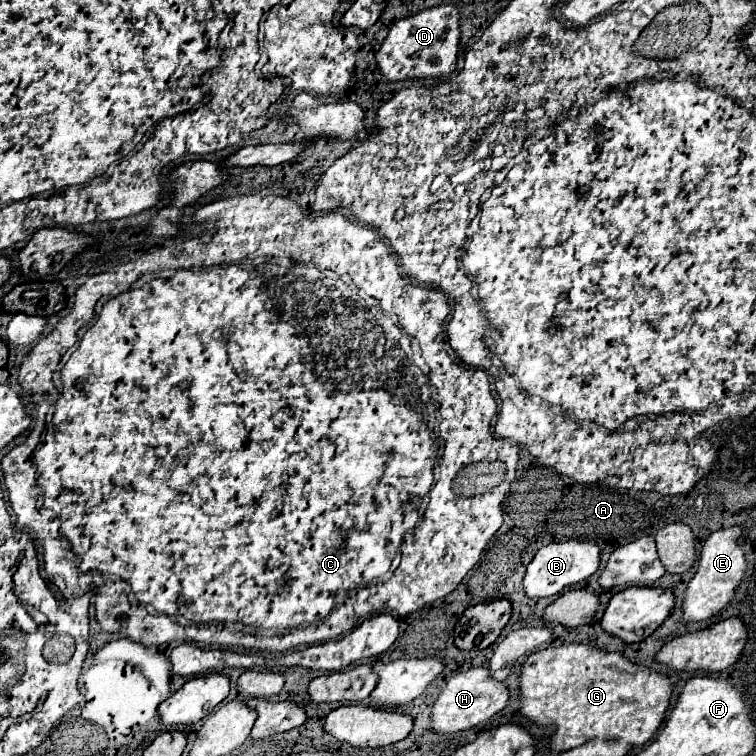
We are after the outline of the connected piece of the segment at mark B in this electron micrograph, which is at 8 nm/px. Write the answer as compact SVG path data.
M570 539L564 543L552 543L542 547L532 563L528 565L524 577L524 591L528 597L552 597L564 587L588 579L600 567L600 547L590 541Z

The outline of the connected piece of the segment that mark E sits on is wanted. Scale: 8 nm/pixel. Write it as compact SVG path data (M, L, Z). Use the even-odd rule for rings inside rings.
M726 527L720 529L716 533L712 533L708 537L708 541L702 547L702 553L698 557L698 571L696 575L690 579L688 587L686 587L686 597L684 597L684 607L682 607L682 619L688 623L700 623L708 617L712 617L714 613L718 613L722 607L726 607L738 585L742 583L744 575L746 575L746 557L744 551L740 549L738 539L742 537L742 527Z

